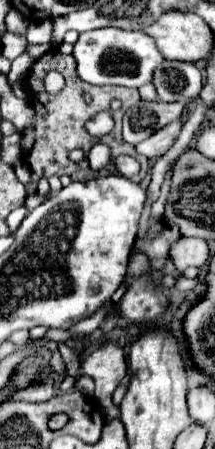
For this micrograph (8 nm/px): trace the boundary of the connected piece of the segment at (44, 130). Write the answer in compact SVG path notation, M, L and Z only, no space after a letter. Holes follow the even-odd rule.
M51 50L47 52L41 60L35 62L35 66L31 68L29 76L27 76L27 86L29 86L29 102L31 106L35 108L37 116L35 116L35 126L33 128L27 128L23 130L23 138L21 138L21 146L23 146L23 158L25 162L29 164L31 168L31 174L33 174L33 180L27 184L27 192L33 194L37 192L37 182L39 178L49 178L53 174L57 176L63 176L67 174L71 180L91 180L91 178L99 178L99 176L107 176L107 174L113 174L115 172L115 164L111 160L111 164L99 172L93 172L89 168L89 162L87 158L83 162L71 162L69 160L69 152L75 150L75 148L81 148L85 154L89 154L91 146L97 142L93 136L89 136L89 132L85 130L85 122L101 112L101 110L109 110L109 104L111 100L121 100L123 102L123 108L121 112L125 112L129 106L135 106L137 102L141 102L141 94L137 88L119 88L119 86L91 86L83 80L77 78L77 70L75 70L75 58L73 56L63 56L59 54L57 50ZM49 70L57 70L63 78L65 78L65 88L59 92L59 94L49 94L45 90L45 74ZM89 94L93 98L91 104L87 104L83 100L83 96Z

